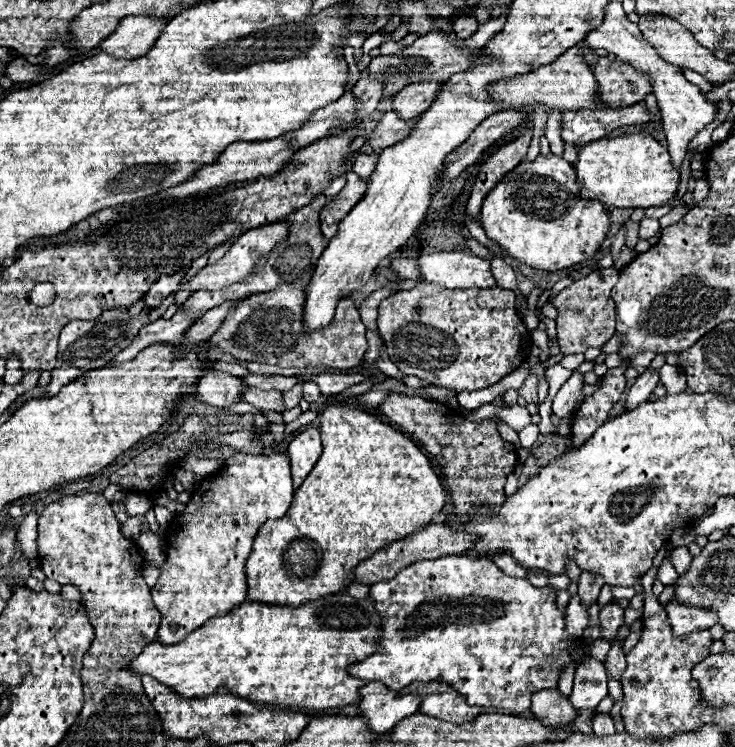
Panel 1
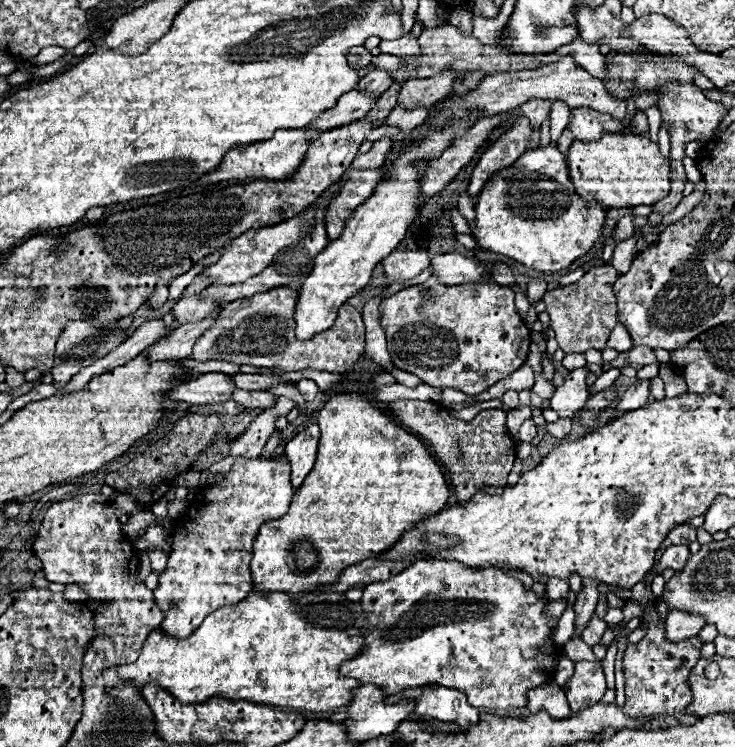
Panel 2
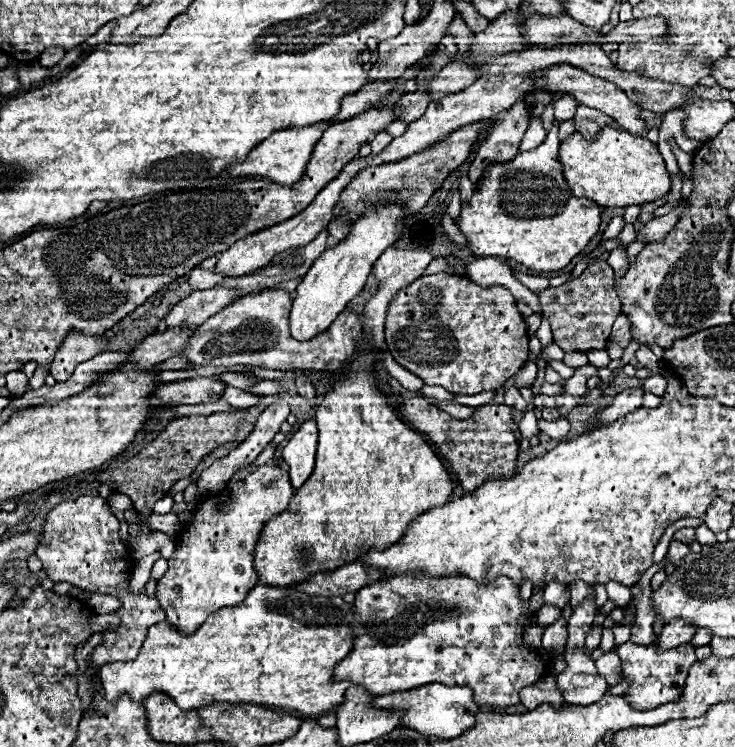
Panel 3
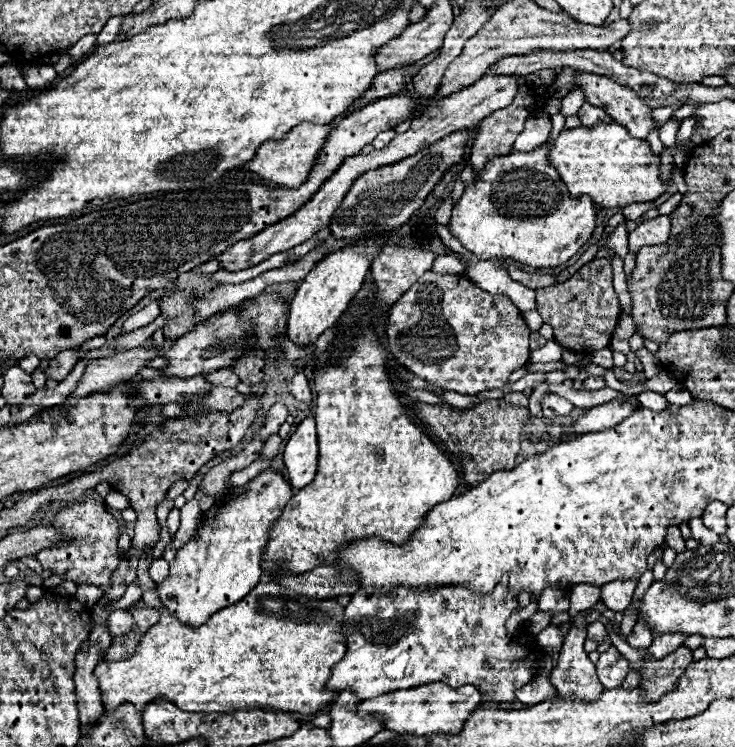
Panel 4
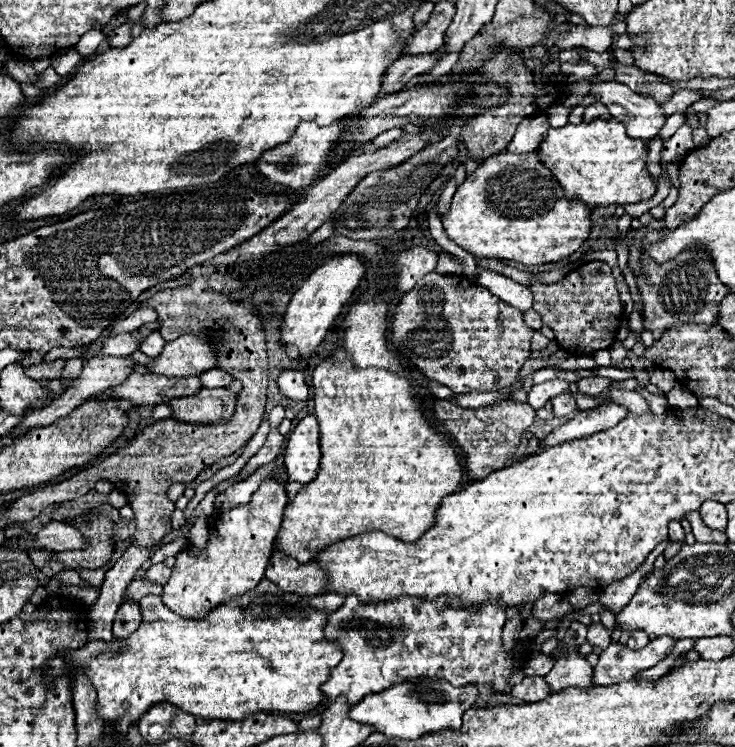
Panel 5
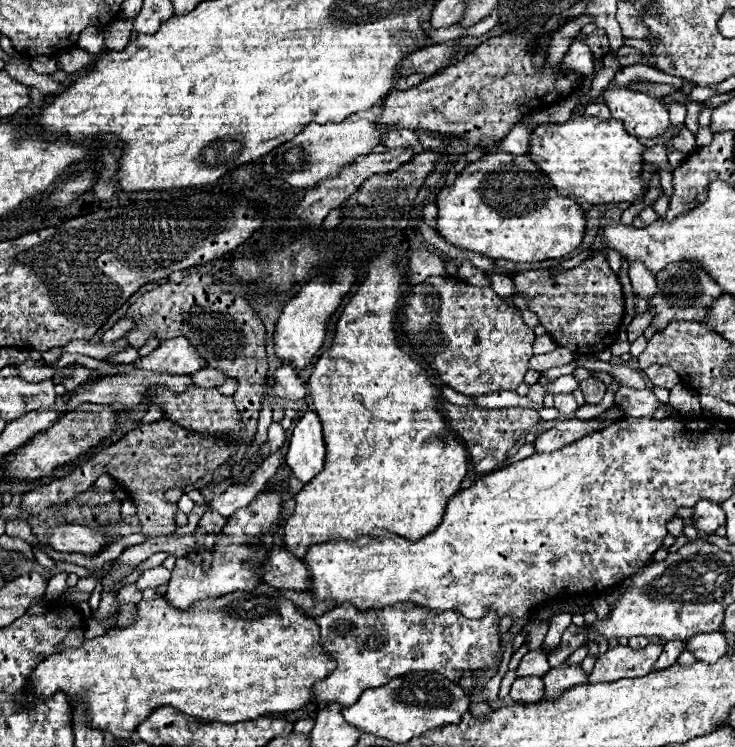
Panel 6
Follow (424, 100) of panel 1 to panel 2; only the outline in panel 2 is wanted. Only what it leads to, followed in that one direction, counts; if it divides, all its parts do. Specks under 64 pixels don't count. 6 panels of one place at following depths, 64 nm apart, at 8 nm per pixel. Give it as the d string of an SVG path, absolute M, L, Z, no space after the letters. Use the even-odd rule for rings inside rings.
M442 72L440 76L426 78L426 80L408 80L402 84L398 94L398 104L402 108L430 108L436 100L442 100L446 94L452 92L454 80L462 74L456 72Z

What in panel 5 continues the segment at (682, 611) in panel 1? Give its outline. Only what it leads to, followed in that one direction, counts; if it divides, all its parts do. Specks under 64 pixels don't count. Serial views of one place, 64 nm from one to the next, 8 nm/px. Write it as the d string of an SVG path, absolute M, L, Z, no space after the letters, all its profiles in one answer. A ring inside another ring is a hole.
M672 636L654 638L646 648L636 652L620 644L610 644L594 666L594 684L612 686L630 680L636 672L648 670L660 662L674 648L674 644L676 640L672 640Z

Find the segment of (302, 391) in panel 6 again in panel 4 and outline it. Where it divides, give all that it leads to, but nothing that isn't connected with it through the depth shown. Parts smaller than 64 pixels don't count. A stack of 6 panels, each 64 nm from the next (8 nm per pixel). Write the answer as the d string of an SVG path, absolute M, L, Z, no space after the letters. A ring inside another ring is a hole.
M296 374L296 376L290 380L288 388L290 388L292 396L296 396L298 400L302 400L302 402L310 402L310 400L312 400L312 390L310 390L308 380L306 380L304 374Z

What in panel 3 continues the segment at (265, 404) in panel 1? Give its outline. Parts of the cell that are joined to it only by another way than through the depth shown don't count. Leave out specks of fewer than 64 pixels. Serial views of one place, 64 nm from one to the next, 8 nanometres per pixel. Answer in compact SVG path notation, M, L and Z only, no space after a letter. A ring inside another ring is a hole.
M228 386L222 400L228 400L234 408L250 408L250 406L256 406L258 400L262 400L264 396L260 394L250 394L250 392L244 392L240 388L232 388Z

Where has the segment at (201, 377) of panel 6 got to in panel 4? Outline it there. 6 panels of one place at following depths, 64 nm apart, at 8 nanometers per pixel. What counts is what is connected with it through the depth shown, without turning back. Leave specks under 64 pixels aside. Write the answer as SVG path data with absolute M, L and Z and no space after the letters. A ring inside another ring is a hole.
M220 368L220 370L212 372L212 374L208 374L206 380L212 382L214 386L234 386L236 388L240 384L240 378L230 368Z

